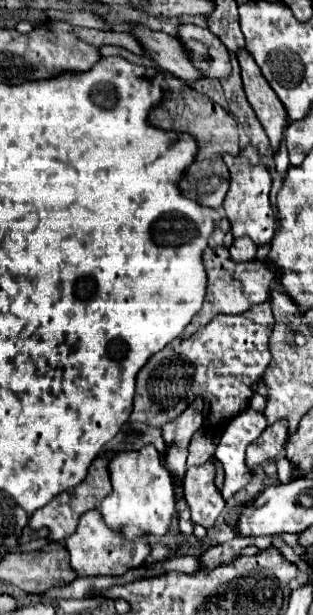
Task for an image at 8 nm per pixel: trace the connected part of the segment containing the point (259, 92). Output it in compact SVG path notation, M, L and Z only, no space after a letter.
M246 49L238 51L238 63L242 67L242 81L244 81L246 97L250 105L254 107L256 117L260 119L266 135L270 137L270 145L276 153L284 139L284 131L290 125L288 113L282 101L276 97L276 93L272 93L272 87L268 85L268 81L264 81L260 67L256 65L256 61Z

